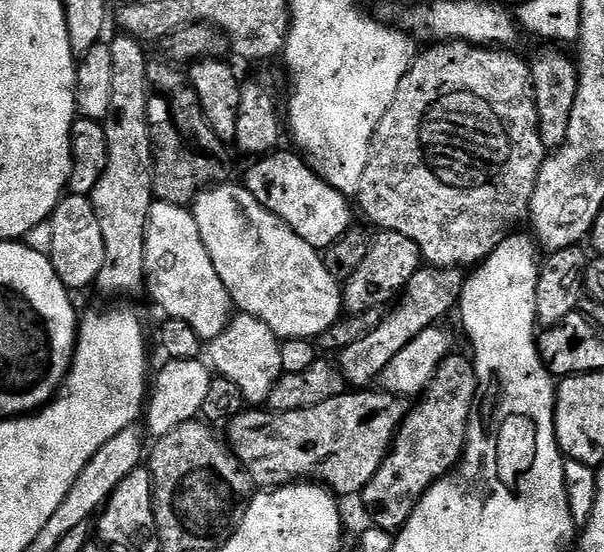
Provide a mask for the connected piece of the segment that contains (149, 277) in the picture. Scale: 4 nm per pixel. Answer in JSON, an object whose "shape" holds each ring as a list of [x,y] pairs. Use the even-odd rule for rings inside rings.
{"shape":[[[154,201],[149,209],[149,223],[145,229],[145,285],[153,302],[162,310],[162,315],[178,318],[191,324],[195,332],[203,340],[211,340],[224,332],[235,307],[233,298],[227,292],[223,280],[219,280],[219,272],[215,272],[215,264],[211,264],[211,256],[207,256],[207,248],[203,244],[203,236],[199,236],[199,224],[195,224],[195,216],[189,206],[176,206],[170,202]]]}

